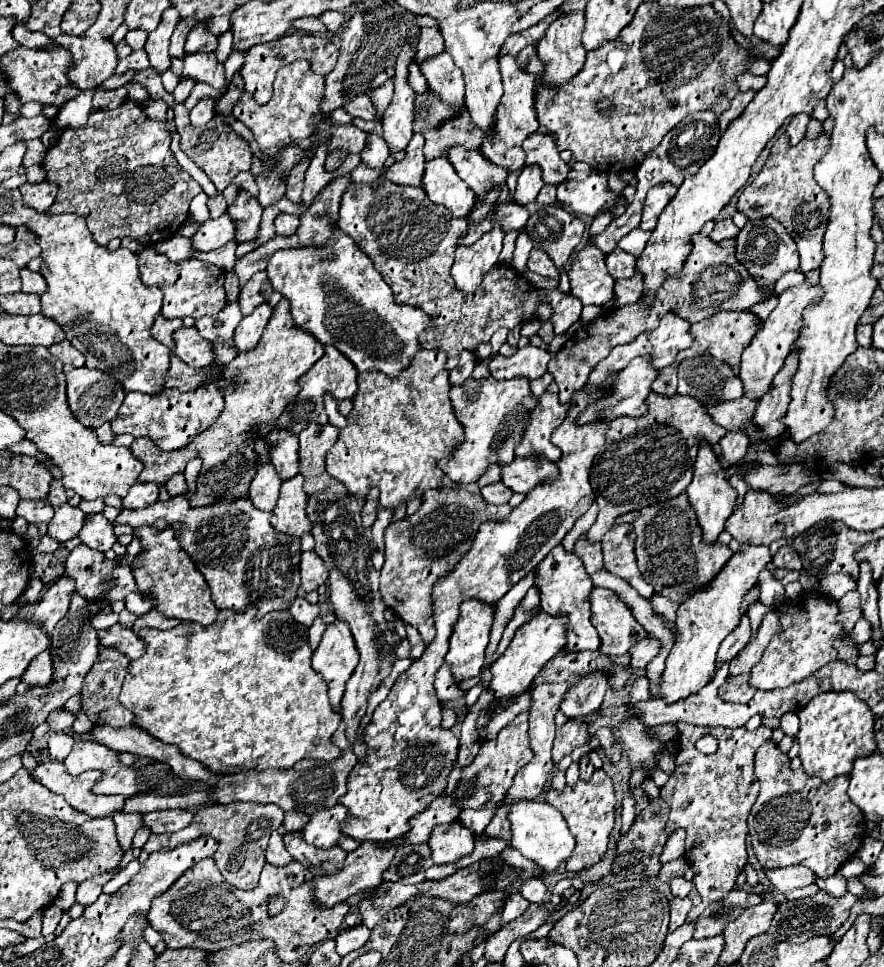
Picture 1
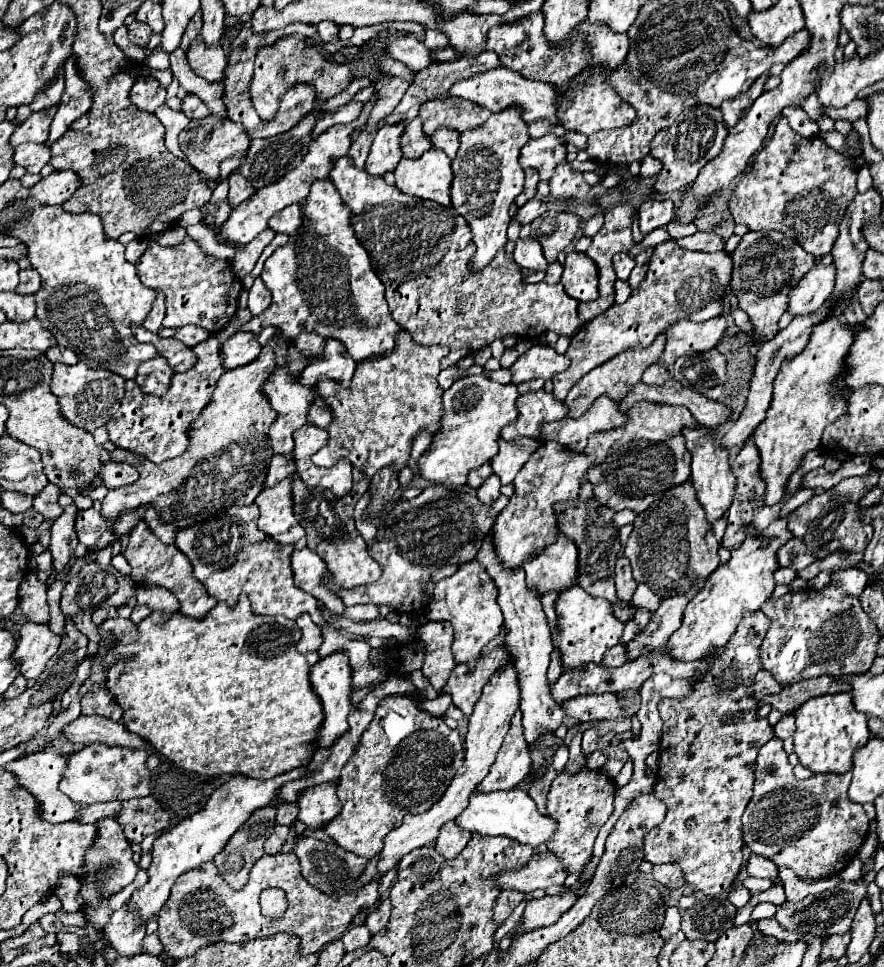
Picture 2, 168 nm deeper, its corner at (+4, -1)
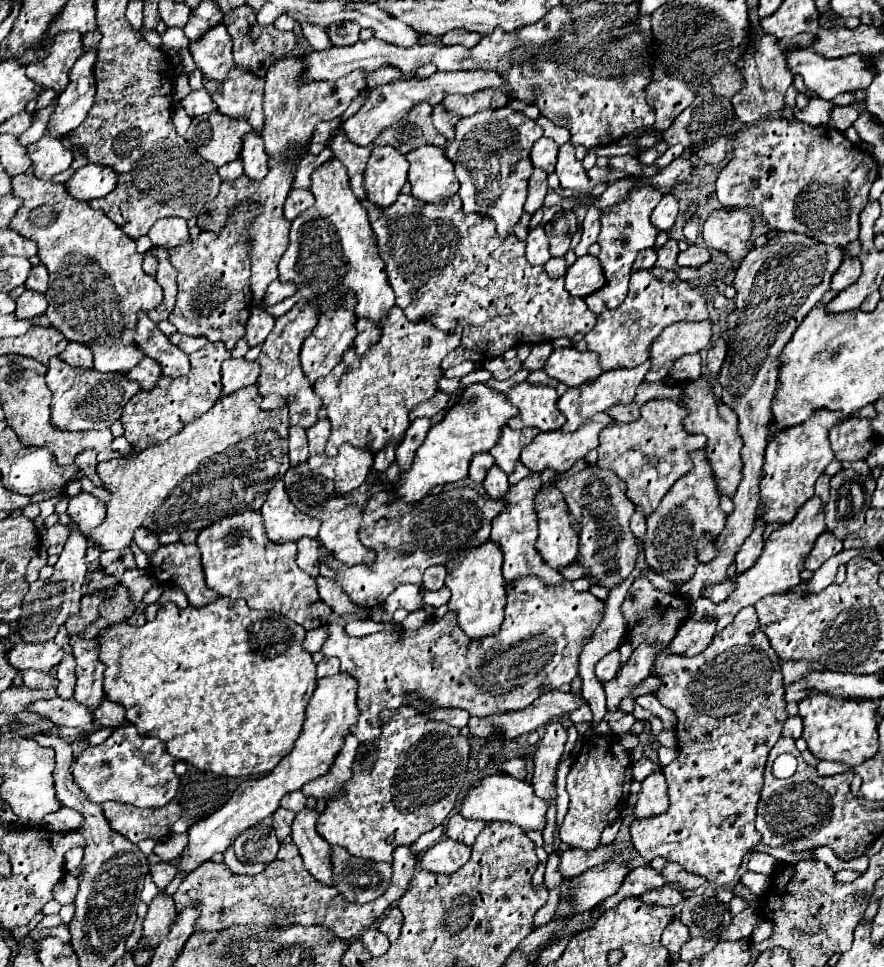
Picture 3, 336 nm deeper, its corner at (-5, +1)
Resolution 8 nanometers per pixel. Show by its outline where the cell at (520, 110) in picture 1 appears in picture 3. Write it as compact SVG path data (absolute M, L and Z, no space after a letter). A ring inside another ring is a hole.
M504 108L500 116L490 112L478 112L468 118L460 118L454 126L454 142L444 146L446 158L454 162L456 176L460 180L460 198L464 212L480 212L496 222L496 230L502 238L510 234L524 212L528 178L534 170L530 162L532 144L542 138L544 130L522 112ZM502 122L502 124L500 124Z

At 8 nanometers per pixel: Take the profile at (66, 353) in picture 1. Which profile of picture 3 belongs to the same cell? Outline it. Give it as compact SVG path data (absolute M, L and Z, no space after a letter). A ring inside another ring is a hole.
M70 342L66 346L66 350L60 354L60 360L64 360L66 364L70 364L74 368L82 368L82 370L94 368L92 350L86 344L80 344L80 342Z

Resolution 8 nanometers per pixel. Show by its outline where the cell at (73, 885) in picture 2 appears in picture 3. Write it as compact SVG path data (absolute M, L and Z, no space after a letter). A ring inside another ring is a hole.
M74 846L70 848L66 854L64 854L64 860L66 860L66 870L74 876L78 876L78 866L82 862L82 846Z

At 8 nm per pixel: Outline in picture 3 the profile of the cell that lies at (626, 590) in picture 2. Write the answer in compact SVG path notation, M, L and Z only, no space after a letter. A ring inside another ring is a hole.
M648 578L634 580L620 608L626 622L626 638L630 640L632 648L638 648L642 642L660 646L650 670L652 676L660 678L660 688L654 692L654 696L678 718L678 758L662 768L662 774L668 782L670 806L662 816L634 818L630 824L630 836L636 852L646 862L662 856L668 862L676 862L684 870L704 876L708 878L708 882L722 886L734 880L744 854L748 854L760 842L760 834L754 828L754 818L762 788L762 774L768 754L780 738L780 730L788 718L788 712L780 660L770 646L766 634L758 626L754 606L742 608L742 612L736 614L734 622L720 630L702 654L696 654L692 658L678 656L668 650L670 640L676 636L680 624L688 616L688 608L690 600L684 600L680 592L662 592L654 588Z

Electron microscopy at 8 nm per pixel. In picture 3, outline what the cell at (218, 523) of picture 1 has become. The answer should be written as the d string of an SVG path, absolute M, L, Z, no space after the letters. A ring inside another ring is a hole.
M260 512L226 516L204 528L198 534L196 544L202 552L206 584L220 596L228 596L230 600L244 598L252 610L278 612L304 630L314 630L330 620L332 610L320 600L316 580L296 564L296 544L270 542Z

